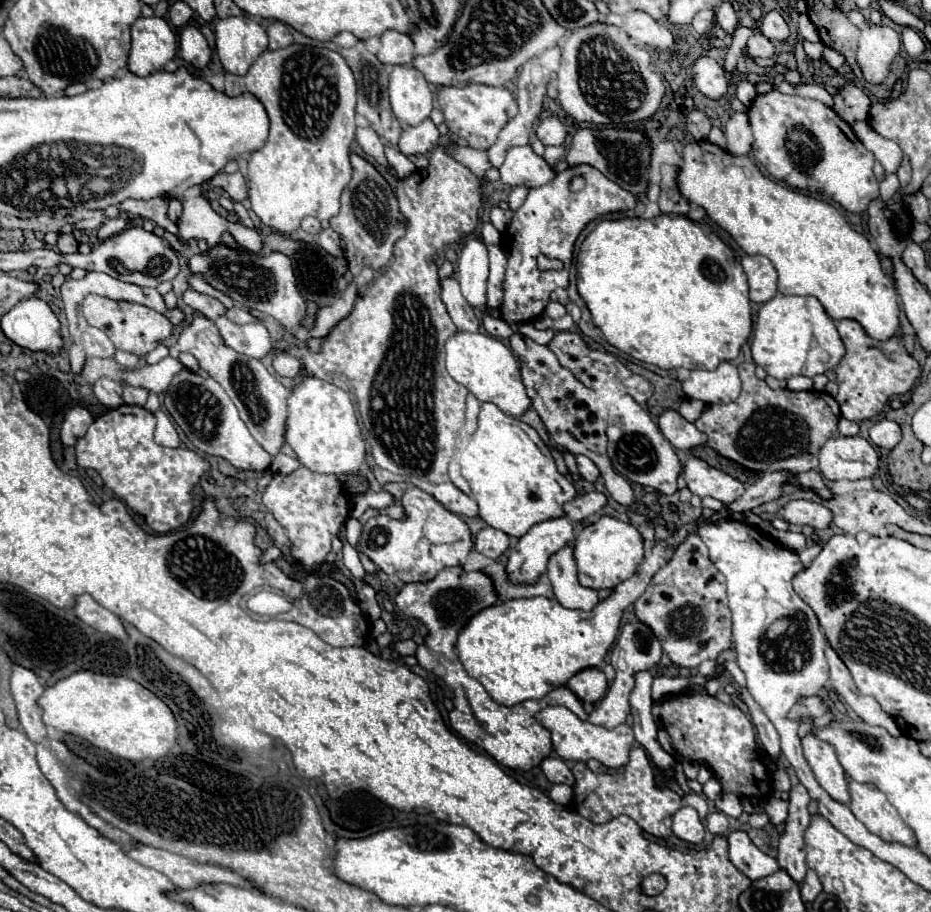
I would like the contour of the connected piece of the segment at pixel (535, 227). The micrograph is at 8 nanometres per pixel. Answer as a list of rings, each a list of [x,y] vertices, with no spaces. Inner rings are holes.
[[[579,165],[557,173],[555,179],[543,187],[531,189],[527,201],[515,211],[511,223],[501,235],[501,249],[507,255],[507,269],[503,281],[503,303],[499,307],[501,319],[505,323],[533,323],[543,317],[547,305],[529,305],[529,299],[549,299],[549,295],[569,285],[569,267],[573,259],[573,245],[585,225],[601,215],[629,211],[635,207],[635,197],[623,191],[617,183],[609,181],[601,171],[591,165]],[[583,177],[585,187],[581,191],[571,191],[571,179]],[[543,253],[553,259],[563,261],[561,271],[539,271],[537,255]]]

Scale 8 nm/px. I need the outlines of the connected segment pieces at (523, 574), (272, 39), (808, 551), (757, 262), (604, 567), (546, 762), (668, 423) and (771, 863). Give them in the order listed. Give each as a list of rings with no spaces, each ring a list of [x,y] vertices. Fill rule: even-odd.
[[[559,517],[559,519],[549,519],[543,523],[533,525],[519,541],[517,545],[509,551],[509,559],[507,559],[507,577],[513,585],[533,585],[537,583],[537,579],[547,571],[547,563],[549,557],[553,553],[557,553],[561,547],[565,547],[569,541],[575,539],[575,529],[571,525],[571,521],[567,517]]]
[[[275,21],[267,27],[267,35],[269,35],[269,49],[281,49],[281,47],[287,47],[293,43],[293,37],[291,37],[287,25],[279,23],[279,21]]]
[[[813,543],[813,545],[809,545],[809,547],[805,547],[803,551],[799,551],[799,557],[801,557],[801,561],[803,561],[803,565],[805,567],[809,567],[811,565],[811,561],[821,553],[821,549],[823,549],[823,545],[819,545],[819,543]]]
[[[745,255],[741,259],[743,271],[749,279],[749,297],[755,303],[767,303],[777,293],[777,271],[763,255]]]
[[[599,517],[595,523],[585,525],[577,539],[575,539],[575,551],[573,557],[579,567],[579,583],[591,589],[613,589],[621,581],[629,579],[639,563],[643,561],[645,547],[641,533],[631,525],[615,517]]]
[[[555,757],[543,759],[541,769],[543,769],[543,773],[547,775],[547,779],[551,783],[567,783],[567,779],[573,777],[573,773],[569,771],[569,767],[565,765],[563,759],[555,759]]]
[[[667,409],[659,415],[659,429],[663,433],[663,437],[677,449],[685,449],[689,451],[691,447],[703,445],[705,443],[705,435],[701,431],[695,429],[693,423],[689,423],[687,419],[683,419],[677,411]]]
[[[735,831],[729,835],[729,857],[731,863],[749,879],[761,879],[779,869],[773,857],[759,851],[745,831]]]

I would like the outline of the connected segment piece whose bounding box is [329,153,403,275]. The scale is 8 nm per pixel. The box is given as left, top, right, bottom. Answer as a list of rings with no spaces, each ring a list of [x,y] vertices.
[[[351,153],[351,165],[353,165],[353,179],[349,181],[349,185],[341,195],[341,213],[333,217],[329,223],[331,229],[343,237],[349,271],[357,275],[363,267],[379,271],[389,263],[395,241],[403,237],[403,215],[399,215],[397,199],[391,187],[371,163]]]

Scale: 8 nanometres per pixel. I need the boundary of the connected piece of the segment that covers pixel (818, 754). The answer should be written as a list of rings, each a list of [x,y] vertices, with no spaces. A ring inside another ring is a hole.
[[[809,733],[803,739],[803,753],[805,759],[809,761],[819,785],[839,803],[849,805],[851,795],[849,795],[849,785],[845,779],[845,771],[841,763],[837,761],[835,749],[829,743],[823,743],[815,737],[815,733]]]

